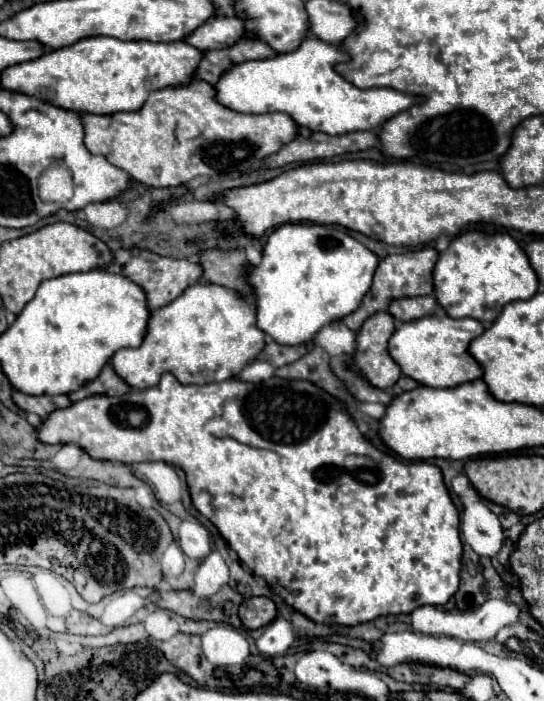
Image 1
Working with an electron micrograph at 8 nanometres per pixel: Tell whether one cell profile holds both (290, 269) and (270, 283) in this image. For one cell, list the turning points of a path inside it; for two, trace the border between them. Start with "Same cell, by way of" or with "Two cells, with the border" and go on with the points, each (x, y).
Same cell, by way of (280, 278)

